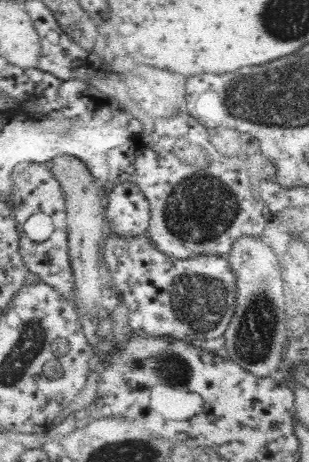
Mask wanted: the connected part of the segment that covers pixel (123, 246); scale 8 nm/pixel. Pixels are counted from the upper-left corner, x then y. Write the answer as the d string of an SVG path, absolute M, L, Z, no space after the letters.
M106 231L100 254L104 255L102 262L112 305L129 331L150 337L179 339L210 352L223 352L225 331L234 317L238 295L237 277L224 258L200 254L190 259L178 259L158 251L155 243L144 233L124 237L115 235L113 231Z

